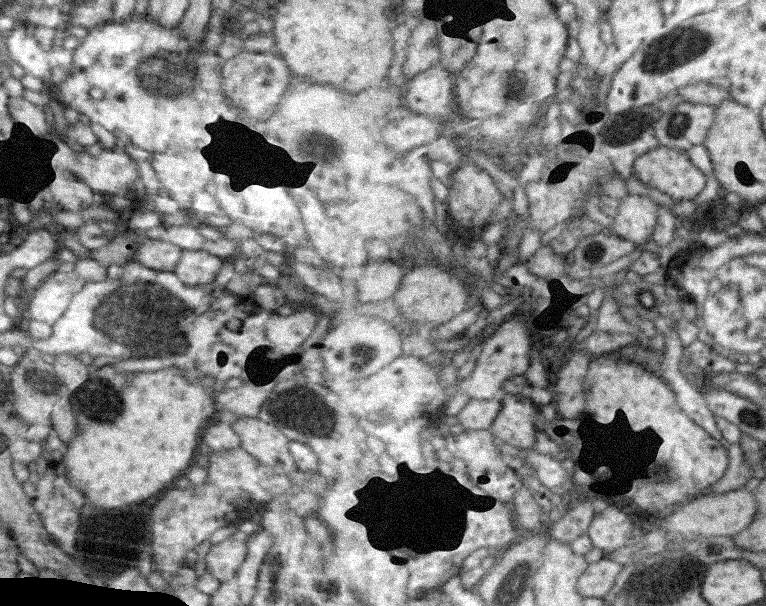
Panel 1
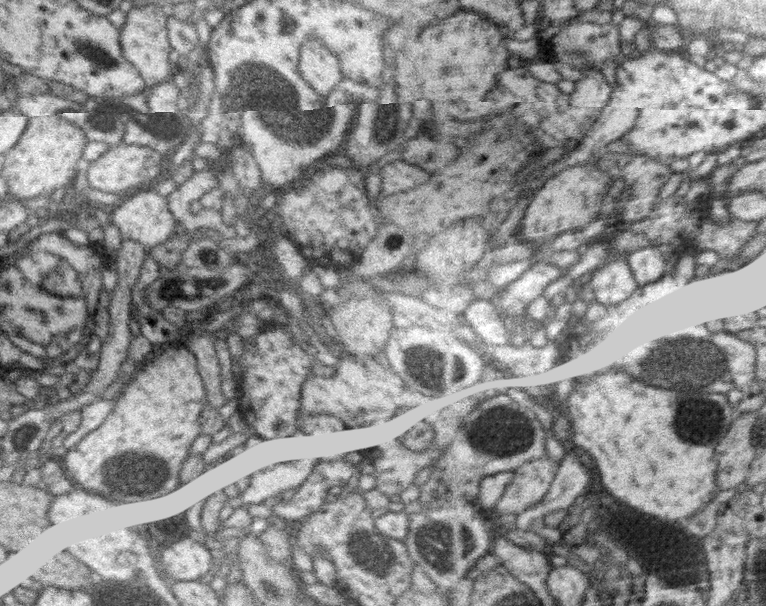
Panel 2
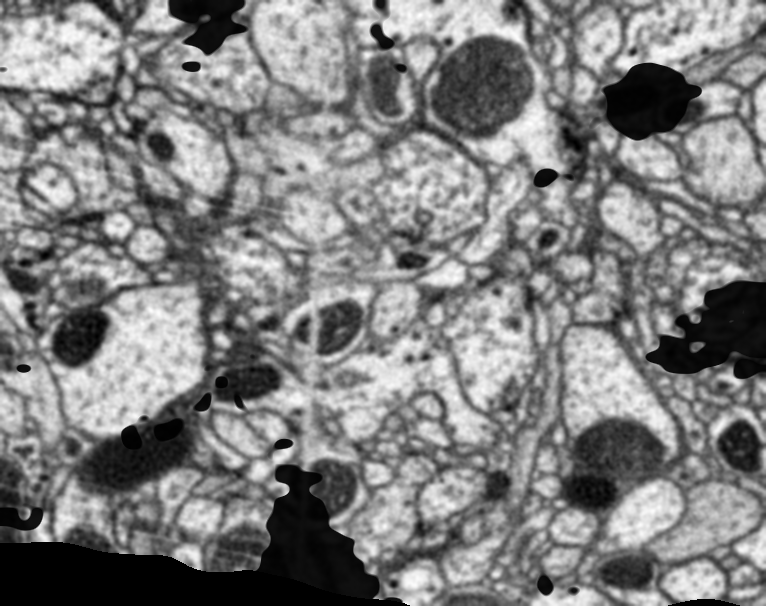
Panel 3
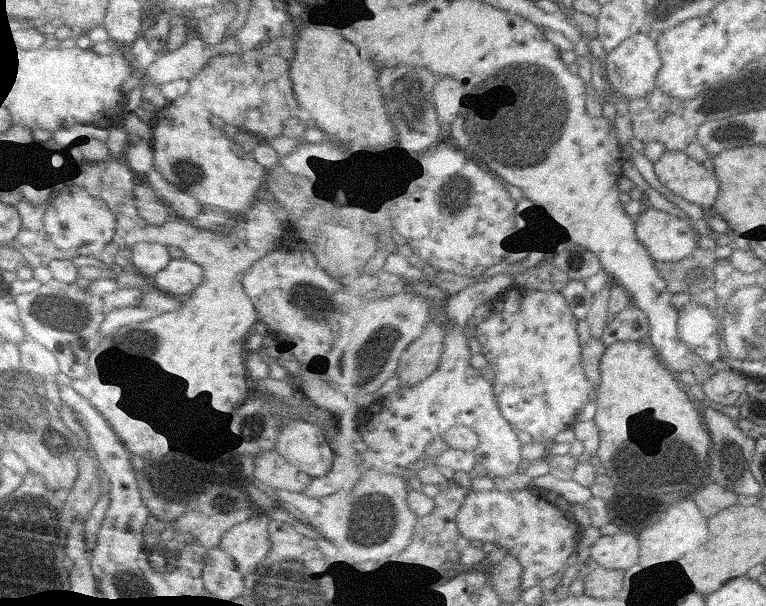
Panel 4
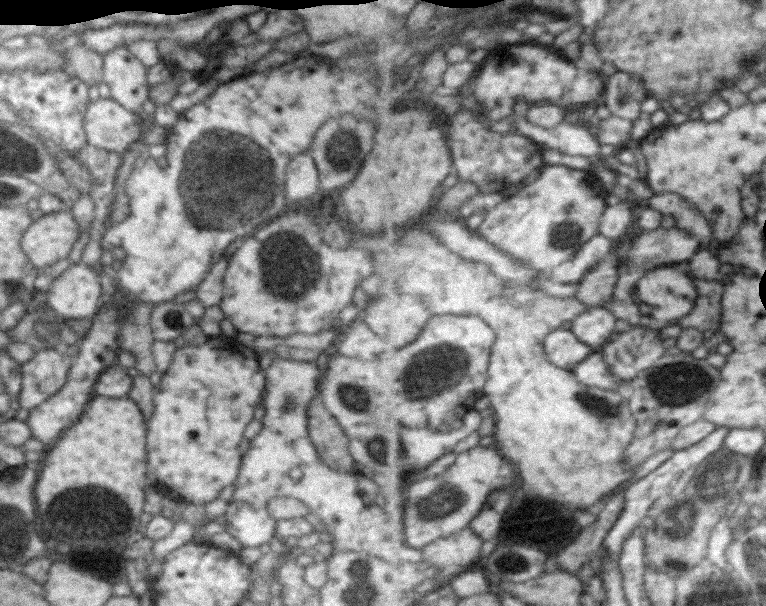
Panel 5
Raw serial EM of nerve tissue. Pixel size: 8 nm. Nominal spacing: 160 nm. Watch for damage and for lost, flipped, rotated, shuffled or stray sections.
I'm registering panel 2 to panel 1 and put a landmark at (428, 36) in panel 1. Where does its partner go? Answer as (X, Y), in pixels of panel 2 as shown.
(355, 49)

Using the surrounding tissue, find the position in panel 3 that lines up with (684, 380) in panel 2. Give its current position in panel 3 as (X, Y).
(86, 308)

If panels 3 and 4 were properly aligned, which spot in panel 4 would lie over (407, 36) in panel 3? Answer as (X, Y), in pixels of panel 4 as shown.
(437, 60)

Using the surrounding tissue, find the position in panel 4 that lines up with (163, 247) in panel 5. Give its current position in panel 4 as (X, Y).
(581, 187)

